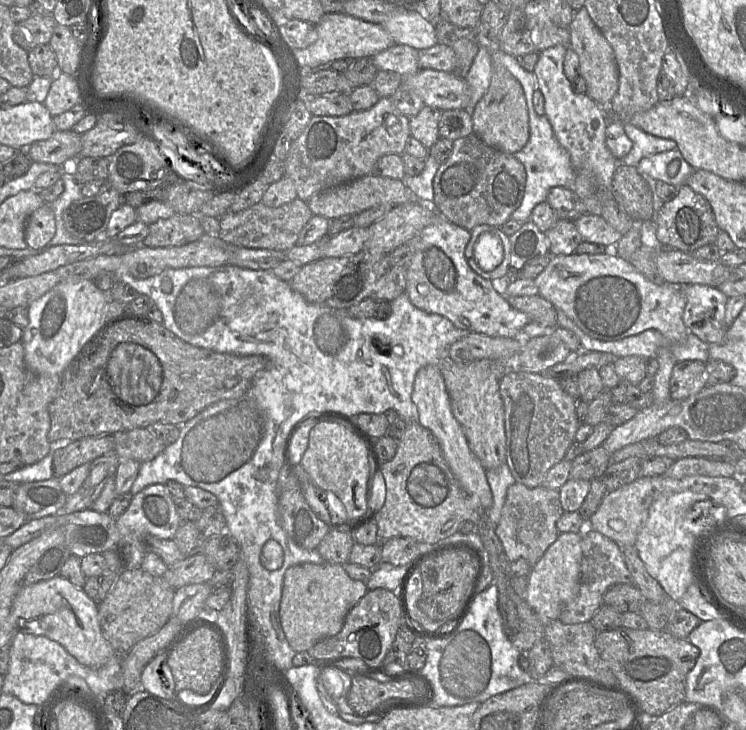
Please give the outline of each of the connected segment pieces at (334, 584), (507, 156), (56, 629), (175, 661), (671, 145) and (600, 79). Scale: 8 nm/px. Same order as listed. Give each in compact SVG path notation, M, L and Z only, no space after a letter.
M302 563L289 567L283 578L279 615L281 627L291 648L295 652L308 651L319 641L339 633L347 613L368 590L366 583L352 579L340 564Z
M474 133L453 141L449 158L440 164L433 180L432 208L451 223L471 231L479 225L501 227L521 205L526 170L510 153L485 144Z
M60 575L23 587L13 600L10 616L15 633L49 638L62 645L85 666L99 668L117 654L103 635L98 605L82 588Z
M195 627L168 652L167 664L174 680L177 699L188 707L208 704L214 693L221 669L221 648L218 635L208 627Z
M624 123L624 130L632 142L632 148L622 160L619 160L619 164L637 166L644 157L670 151L677 147L674 140L648 134L629 123Z
M585 7L574 12L568 31L569 47L578 55L580 75L586 81L586 94L600 106L608 107L619 87L618 68L611 45L595 25Z

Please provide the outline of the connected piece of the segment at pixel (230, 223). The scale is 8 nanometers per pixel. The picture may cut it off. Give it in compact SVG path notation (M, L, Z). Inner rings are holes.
M298 197L279 207L269 207L259 202L239 212L228 211L220 217L221 227L218 236L236 246L288 251L297 245L300 231L312 216L308 204Z

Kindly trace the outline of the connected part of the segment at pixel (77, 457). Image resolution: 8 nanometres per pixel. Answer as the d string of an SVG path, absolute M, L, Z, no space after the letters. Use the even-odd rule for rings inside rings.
M111 434L54 444L52 470L57 479L82 464L91 463L96 458L114 451L114 438Z

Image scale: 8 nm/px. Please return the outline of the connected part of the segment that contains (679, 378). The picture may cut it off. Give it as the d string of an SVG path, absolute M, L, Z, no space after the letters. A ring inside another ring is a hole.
M683 361L675 364L670 379L671 399L687 399L699 393L706 386L706 363Z

